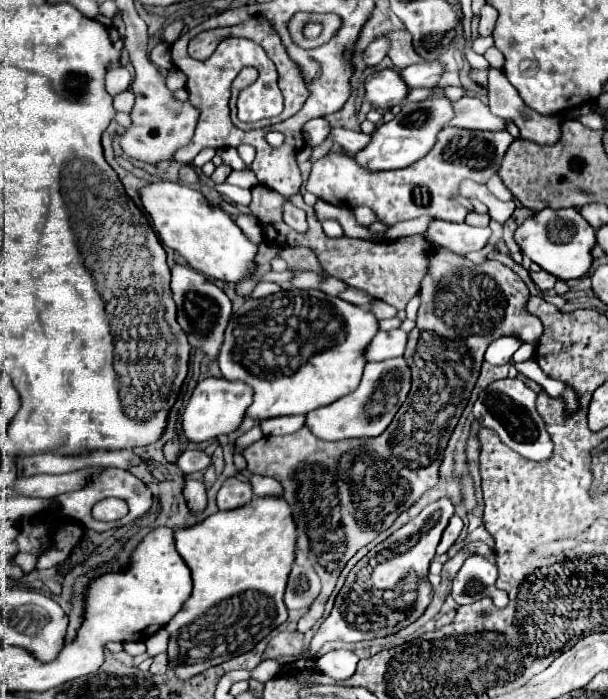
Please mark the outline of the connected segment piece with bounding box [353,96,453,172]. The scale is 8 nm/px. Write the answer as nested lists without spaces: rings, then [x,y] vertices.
[[[445,96],[439,98],[427,98],[421,102],[407,102],[403,104],[401,112],[387,124],[381,124],[371,134],[371,140],[365,148],[361,148],[357,154],[353,154],[355,162],[371,172],[377,170],[397,170],[411,166],[419,158],[423,158],[431,148],[439,134],[439,130],[445,128],[445,124],[453,118],[451,102]]]

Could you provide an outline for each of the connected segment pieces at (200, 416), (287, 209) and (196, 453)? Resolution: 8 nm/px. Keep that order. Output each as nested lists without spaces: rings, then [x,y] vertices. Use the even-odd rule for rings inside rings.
[[[205,378],[201,380],[185,410],[183,410],[183,418],[181,418],[181,426],[183,426],[183,436],[189,442],[205,442],[205,440],[213,440],[221,434],[229,434],[233,432],[243,416],[247,406],[253,402],[253,392],[249,390],[249,386],[241,384],[241,382],[227,382],[223,378]]]
[[[289,200],[283,206],[283,220],[287,222],[287,226],[291,226],[297,232],[305,232],[307,230],[307,220],[305,220],[305,212],[295,208]]]
[[[185,450],[179,460],[177,466],[183,474],[193,474],[193,472],[203,472],[205,468],[211,466],[211,456],[207,456],[203,450]]]

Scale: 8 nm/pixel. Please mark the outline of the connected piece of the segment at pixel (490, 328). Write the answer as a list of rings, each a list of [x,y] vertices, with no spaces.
[[[431,244],[429,268],[421,282],[419,296],[421,306],[417,312],[415,328],[409,332],[407,348],[403,354],[411,370],[411,390],[407,400],[395,414],[393,422],[381,436],[353,438],[345,442],[323,442],[315,438],[307,428],[301,428],[289,436],[263,436],[261,440],[253,442],[243,450],[247,468],[253,474],[271,476],[277,482],[281,482],[285,490],[285,500],[291,506],[293,520],[297,526],[297,548],[305,552],[311,566],[321,578],[323,588],[319,596],[297,624],[297,631],[301,633],[307,632],[323,616],[323,606],[331,596],[339,570],[347,564],[347,560],[359,548],[375,540],[379,532],[389,528],[403,510],[417,502],[417,494],[423,494],[427,488],[437,484],[437,470],[443,460],[443,450],[463,408],[467,406],[487,346],[499,336],[515,336],[521,342],[529,344],[535,342],[533,316],[525,312],[529,290],[511,268],[497,260],[485,260],[483,264],[475,264],[465,256],[453,254],[447,248]]]

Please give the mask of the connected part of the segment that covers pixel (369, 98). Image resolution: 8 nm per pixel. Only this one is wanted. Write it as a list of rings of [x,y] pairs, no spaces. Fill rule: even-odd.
[[[375,70],[365,80],[365,96],[363,100],[369,102],[373,108],[389,110],[395,104],[401,104],[407,96],[407,86],[401,82],[399,72],[395,70]]]

